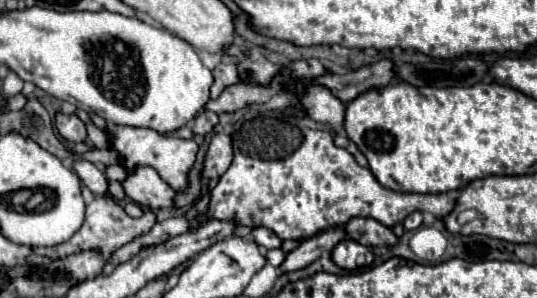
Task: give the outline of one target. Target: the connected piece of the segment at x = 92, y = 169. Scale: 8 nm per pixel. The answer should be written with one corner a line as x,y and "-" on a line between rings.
86,159
74,161
74,171
76,171
76,175
80,177
80,181
82,181
92,193
104,195
104,193
108,191
108,181
106,181
104,173
102,173
96,165
92,165
90,161
86,161

